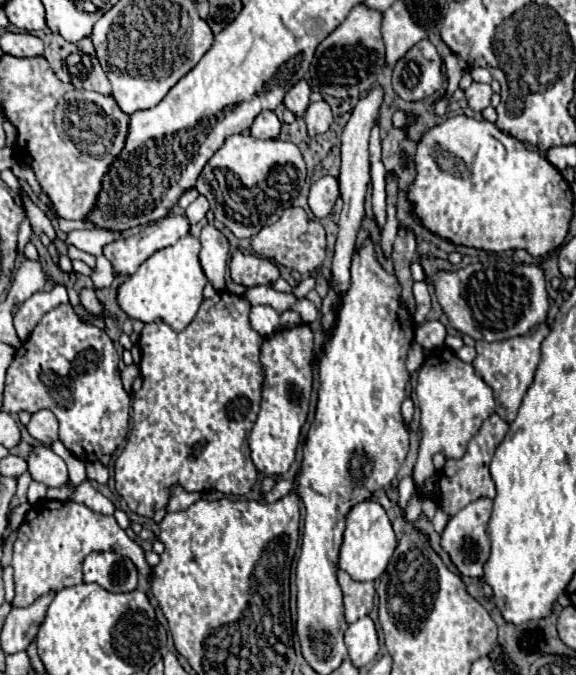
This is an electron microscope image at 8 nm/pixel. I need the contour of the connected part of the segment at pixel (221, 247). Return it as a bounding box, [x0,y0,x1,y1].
[200,224,230,290]

